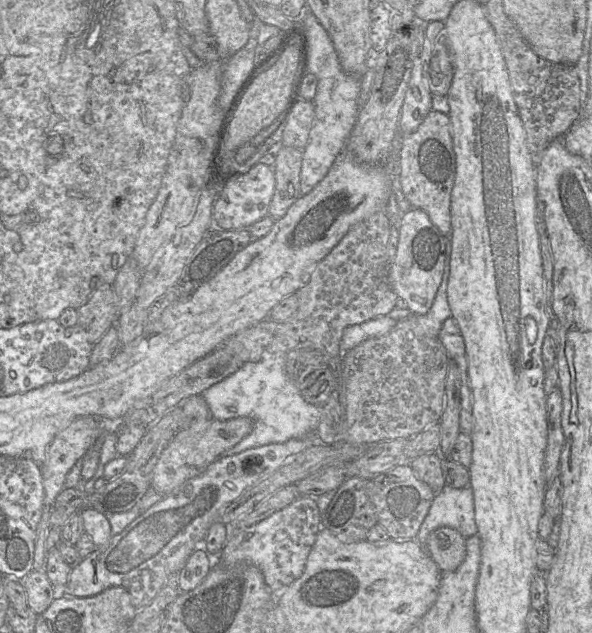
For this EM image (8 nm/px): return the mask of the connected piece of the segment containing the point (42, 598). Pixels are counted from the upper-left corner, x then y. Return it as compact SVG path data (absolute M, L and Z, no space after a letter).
M32 570L20 582L28 595L28 607L38 615L43 613L55 598L55 587L45 570Z

